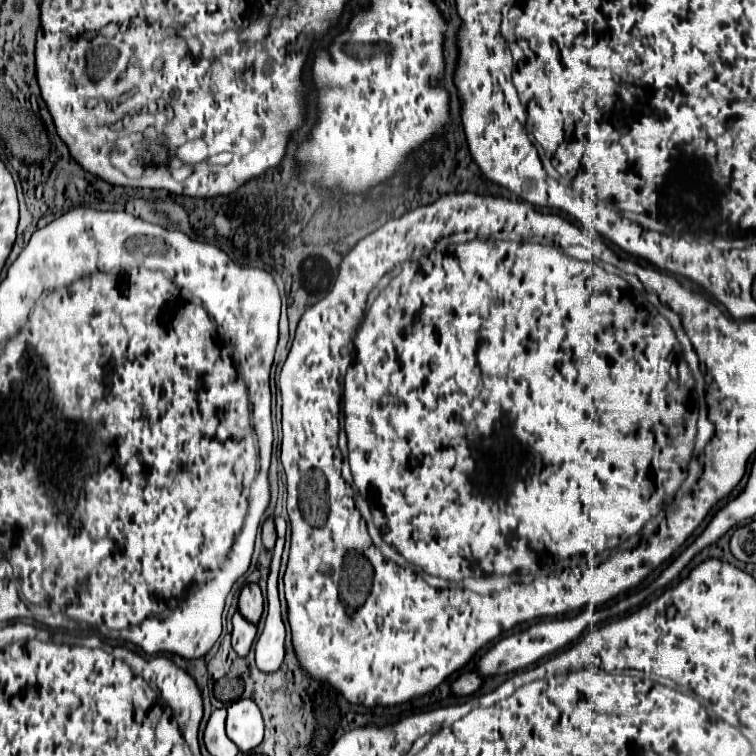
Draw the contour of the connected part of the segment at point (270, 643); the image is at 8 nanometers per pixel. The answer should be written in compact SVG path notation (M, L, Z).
M274 518L278 540L276 548L272 552L272 566L270 576L267 579L268 614L264 630L256 642L256 666L264 674L272 674L280 668L284 660L284 636L286 628L280 616L280 600L278 600L278 576L284 548L284 534L286 534L286 522L284 518Z

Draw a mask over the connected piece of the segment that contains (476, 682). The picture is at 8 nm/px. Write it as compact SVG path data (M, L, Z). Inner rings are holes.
M464 672L458 676L458 680L452 684L454 694L474 694L480 690L484 682L484 676L478 672Z

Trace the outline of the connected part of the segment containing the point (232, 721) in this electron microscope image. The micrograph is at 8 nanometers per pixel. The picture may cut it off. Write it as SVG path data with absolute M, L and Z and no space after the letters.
M252 700L232 702L228 706L226 734L242 752L256 748L264 738L264 722L260 708Z

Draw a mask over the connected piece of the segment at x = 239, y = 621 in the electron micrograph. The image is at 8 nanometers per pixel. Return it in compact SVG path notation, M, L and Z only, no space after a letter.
M238 612L232 618L232 648L238 656L246 656L252 648L252 642L256 638L256 626L252 626L250 622L246 622Z

